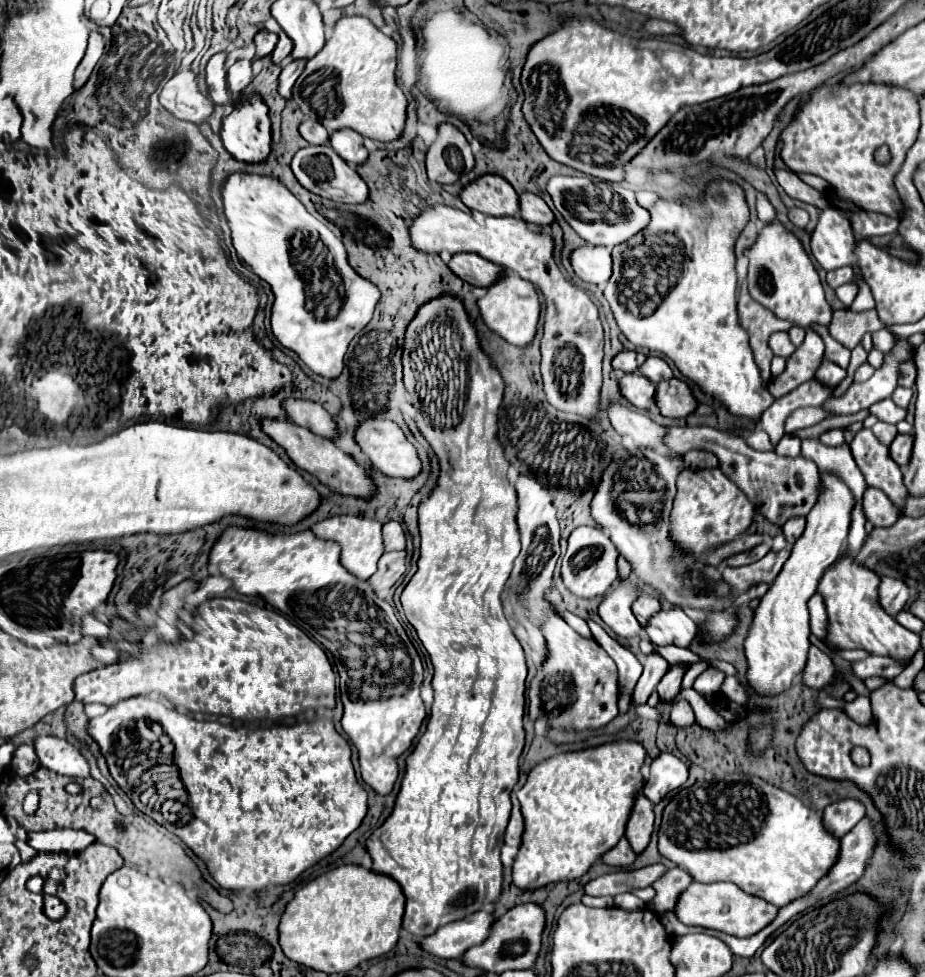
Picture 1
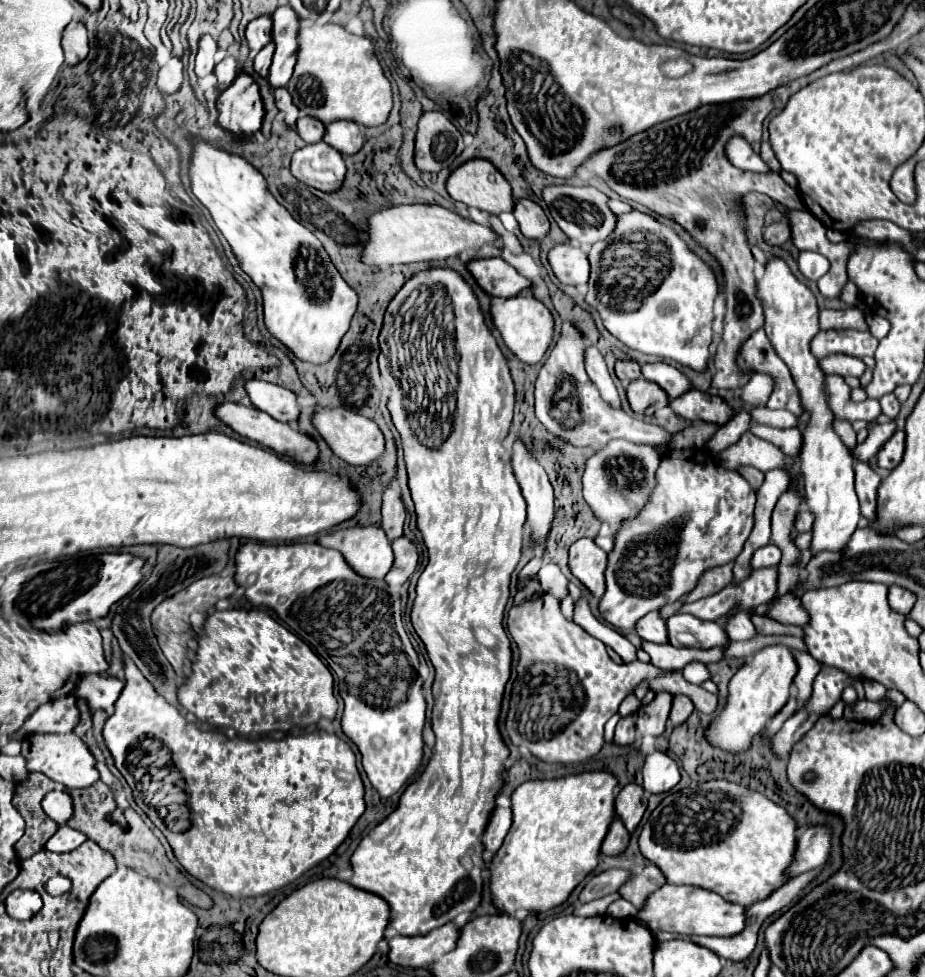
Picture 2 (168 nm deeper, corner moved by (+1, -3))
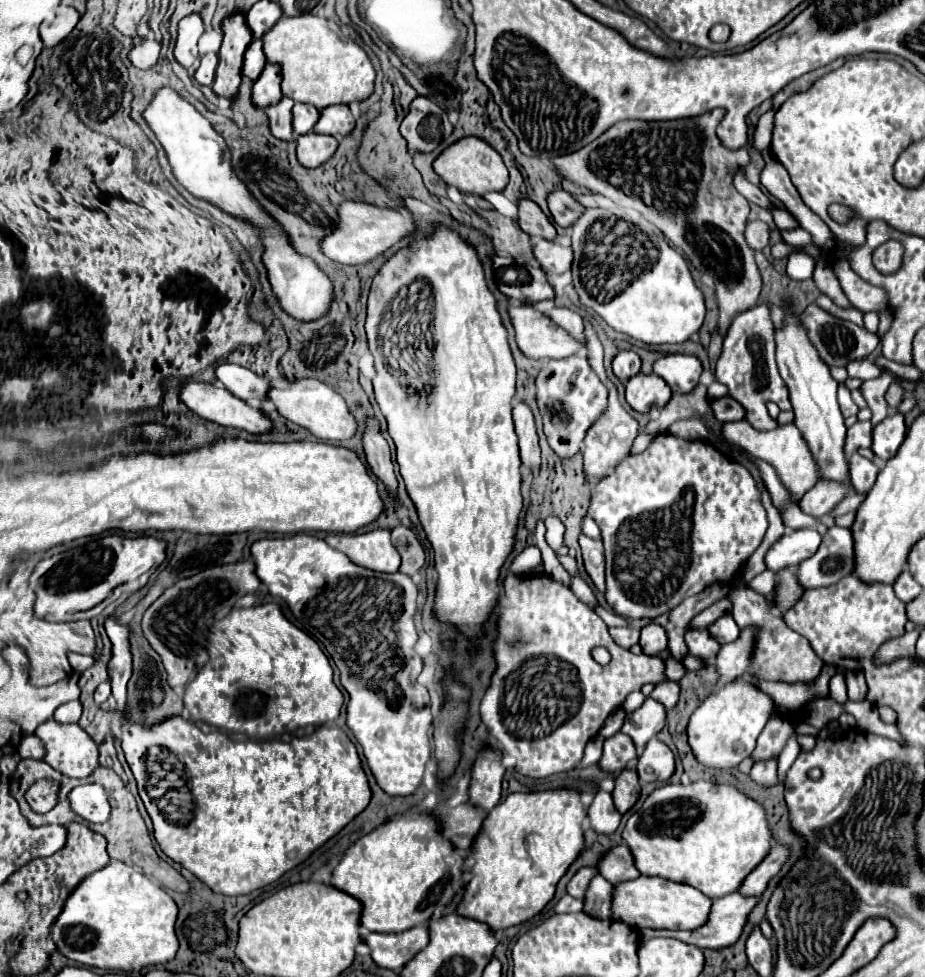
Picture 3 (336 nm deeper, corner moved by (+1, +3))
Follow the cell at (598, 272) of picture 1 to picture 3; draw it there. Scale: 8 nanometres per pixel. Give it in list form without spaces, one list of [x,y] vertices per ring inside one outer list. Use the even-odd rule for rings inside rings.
[[[538,239],[534,243],[534,255],[538,259],[538,263],[546,269],[546,271],[554,271],[554,273],[566,273],[572,269],[572,249],[560,245],[558,241],[546,241],[546,239]]]

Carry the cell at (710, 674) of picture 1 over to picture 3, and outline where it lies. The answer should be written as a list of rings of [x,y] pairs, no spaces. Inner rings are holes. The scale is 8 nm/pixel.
[[[668,629],[668,643],[674,659],[684,659],[688,655],[688,645],[684,641],[684,633],[680,629]]]

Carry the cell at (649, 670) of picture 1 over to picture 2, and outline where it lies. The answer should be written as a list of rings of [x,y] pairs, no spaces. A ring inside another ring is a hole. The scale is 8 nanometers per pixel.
[[[630,715],[630,717],[618,721],[616,733],[614,733],[614,743],[616,743],[618,747],[626,747],[626,745],[632,745],[632,743],[634,743],[634,739],[636,739],[634,721],[636,721],[636,715]]]

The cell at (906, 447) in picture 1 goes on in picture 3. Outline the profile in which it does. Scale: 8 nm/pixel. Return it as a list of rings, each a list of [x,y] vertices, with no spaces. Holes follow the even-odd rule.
[[[900,413],[888,415],[880,425],[874,427],[874,435],[872,435],[874,455],[882,461],[892,459],[896,455],[900,443],[904,441],[904,435],[906,435],[904,417]]]

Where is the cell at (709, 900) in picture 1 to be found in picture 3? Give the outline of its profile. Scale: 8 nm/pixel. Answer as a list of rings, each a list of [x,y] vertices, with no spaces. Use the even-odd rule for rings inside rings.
[[[644,877],[614,887],[614,919],[634,925],[634,929],[684,929],[694,931],[708,923],[712,899],[686,883],[668,881],[664,877]]]

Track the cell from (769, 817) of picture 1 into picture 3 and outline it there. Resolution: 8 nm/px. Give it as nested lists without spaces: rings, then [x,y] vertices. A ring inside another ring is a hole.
[[[696,781],[690,785],[668,783],[648,795],[642,809],[634,811],[622,833],[626,845],[636,855],[636,867],[642,875],[658,875],[678,883],[688,883],[710,899],[724,897],[742,887],[744,879],[770,853],[772,829],[766,821],[766,809],[758,801],[746,797],[732,785]]]

